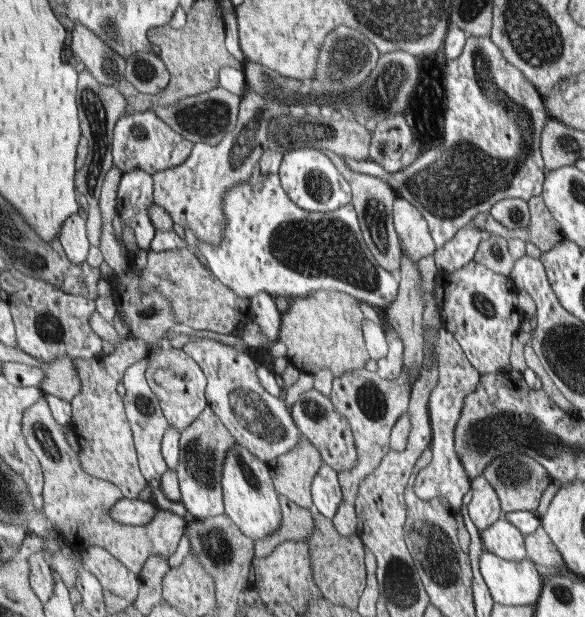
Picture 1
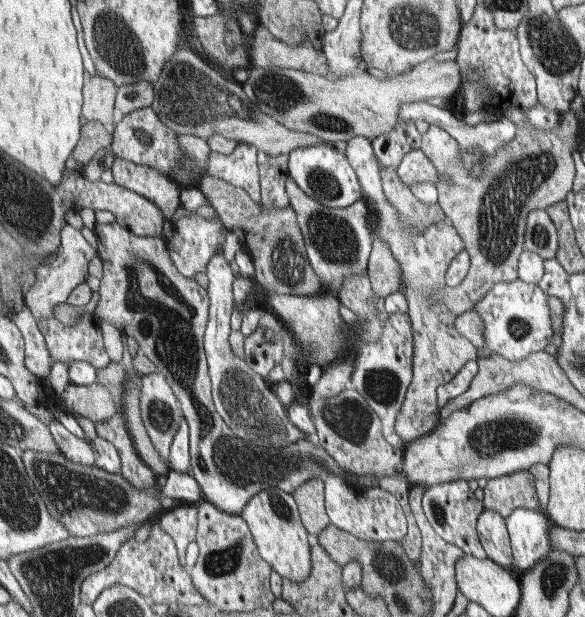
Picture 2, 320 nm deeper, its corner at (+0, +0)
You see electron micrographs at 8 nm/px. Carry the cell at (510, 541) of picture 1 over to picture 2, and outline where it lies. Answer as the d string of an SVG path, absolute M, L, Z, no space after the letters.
M525 508L514 509L505 519L511 540L513 567L518 573L529 572L536 563L544 562L552 549L549 541L552 522L538 510Z

